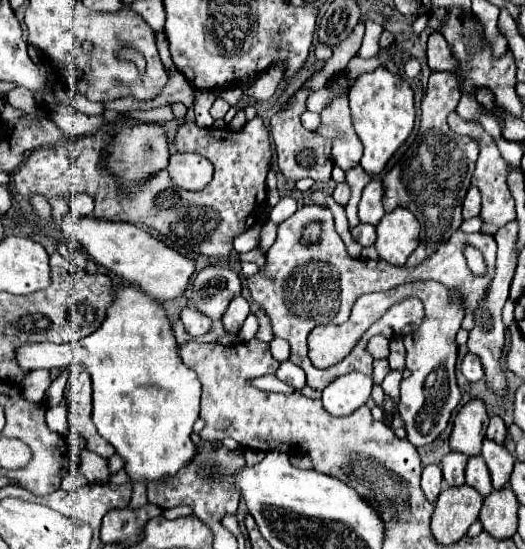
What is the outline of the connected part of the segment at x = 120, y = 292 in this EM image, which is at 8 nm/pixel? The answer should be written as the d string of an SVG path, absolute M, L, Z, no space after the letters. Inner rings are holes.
M124 283L114 293L114 303L102 323L92 335L78 343L52 345L52 343L24 343L16 351L18 365L24 373L34 369L50 369L50 355L54 359L74 357L74 361L86 367L92 375L92 421L98 433L116 449L116 453L124 459L124 471L132 483L160 483L166 477L176 475L182 467L188 467L196 455L198 445L192 441L192 425L200 413L200 381L198 375L188 369L180 355L178 343L172 335L172 325L164 313L164 309L144 295L136 285Z

